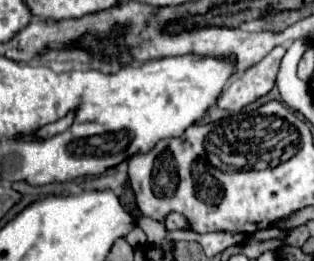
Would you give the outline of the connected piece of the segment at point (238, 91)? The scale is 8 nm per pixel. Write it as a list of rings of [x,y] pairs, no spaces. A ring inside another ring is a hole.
[[[275,46],[261,62],[245,70],[241,76],[235,76],[227,90],[223,90],[217,106],[223,110],[237,112],[247,104],[253,104],[261,96],[269,94],[275,86],[275,78],[279,72],[281,58],[285,54],[283,46]]]

